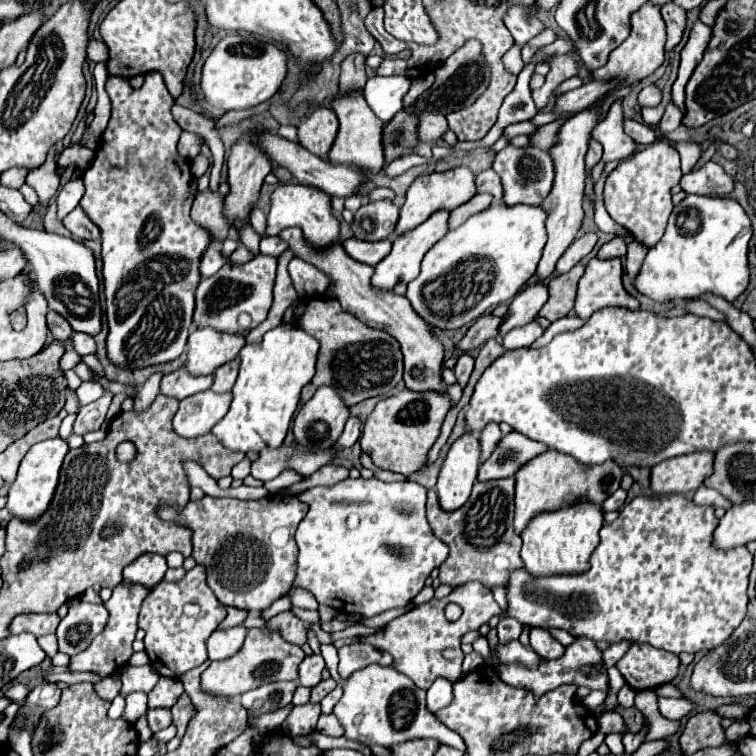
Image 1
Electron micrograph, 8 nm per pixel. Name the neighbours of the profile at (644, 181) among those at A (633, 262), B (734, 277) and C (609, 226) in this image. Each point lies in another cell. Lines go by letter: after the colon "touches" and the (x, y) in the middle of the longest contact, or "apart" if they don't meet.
A: touches (641, 242)
B: touches (664, 229)
C: touches (604, 202)

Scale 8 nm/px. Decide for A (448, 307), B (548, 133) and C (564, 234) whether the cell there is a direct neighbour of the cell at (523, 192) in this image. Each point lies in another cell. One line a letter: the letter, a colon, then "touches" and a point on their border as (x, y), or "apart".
A: touches (519, 203)
B: touches (539, 148)
C: touches (553, 178)

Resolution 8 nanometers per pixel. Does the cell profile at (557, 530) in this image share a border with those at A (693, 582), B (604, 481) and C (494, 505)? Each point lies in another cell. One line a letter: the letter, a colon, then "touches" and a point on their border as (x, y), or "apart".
A: touches (569, 573)
B: touches (560, 507)
C: touches (520, 550)

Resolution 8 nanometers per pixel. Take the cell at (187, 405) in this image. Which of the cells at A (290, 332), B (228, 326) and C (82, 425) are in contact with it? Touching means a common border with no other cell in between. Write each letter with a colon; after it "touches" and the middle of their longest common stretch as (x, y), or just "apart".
A: touches (226, 413)
B: apart
C: apart

